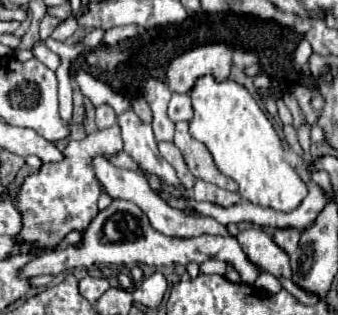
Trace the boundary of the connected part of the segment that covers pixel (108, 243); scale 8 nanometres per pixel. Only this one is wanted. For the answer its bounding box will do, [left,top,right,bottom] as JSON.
[22,200,262,284]

